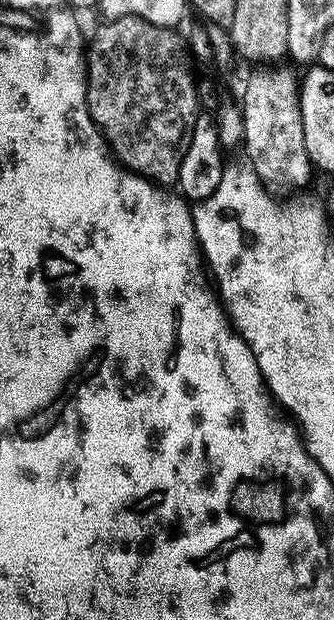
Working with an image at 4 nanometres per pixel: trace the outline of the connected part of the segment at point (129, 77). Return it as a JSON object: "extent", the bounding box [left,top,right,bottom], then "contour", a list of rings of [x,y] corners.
{"extent":[86,17,200,187],"contour":[[[116,17],[107,20],[106,25],[102,25],[94,33],[94,38],[89,38],[88,52],[86,55],[86,102],[88,111],[92,119],[106,135],[106,142],[110,145],[110,152],[118,159],[118,164],[129,169],[132,173],[138,173],[141,177],[147,177],[155,185],[170,187],[177,182],[178,172],[180,171],[181,161],[184,159],[185,152],[188,151],[189,143],[192,142],[193,127],[199,114],[200,106],[198,102],[196,77],[190,74],[192,57],[188,52],[187,42],[183,34],[165,25],[153,25],[148,23],[148,19],[139,17]]]}

